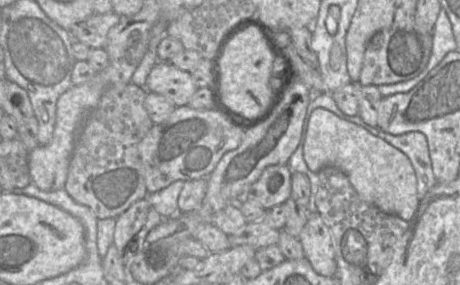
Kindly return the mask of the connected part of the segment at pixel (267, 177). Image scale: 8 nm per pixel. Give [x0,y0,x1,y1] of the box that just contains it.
[244,164,292,210]

